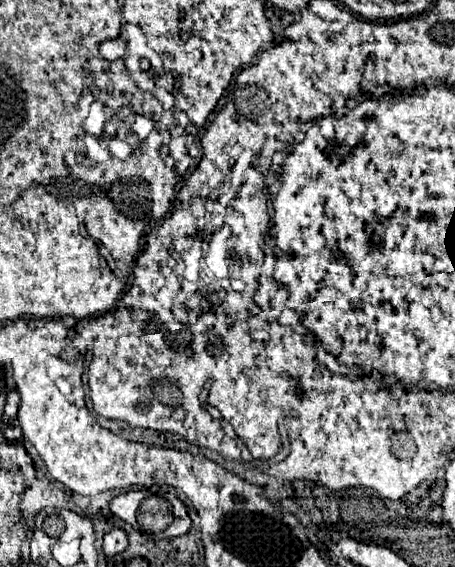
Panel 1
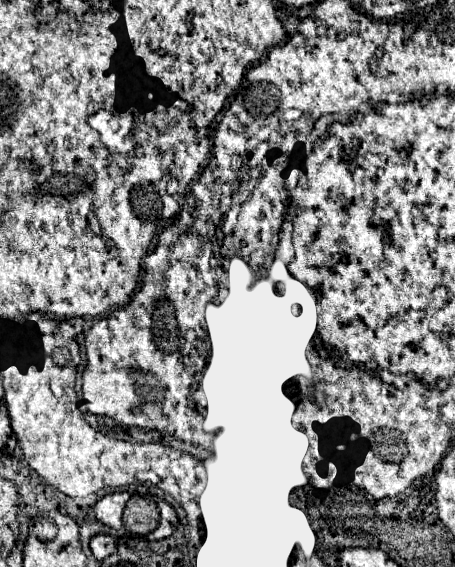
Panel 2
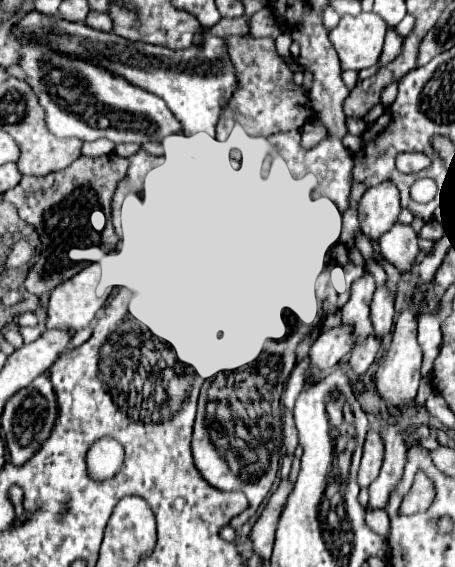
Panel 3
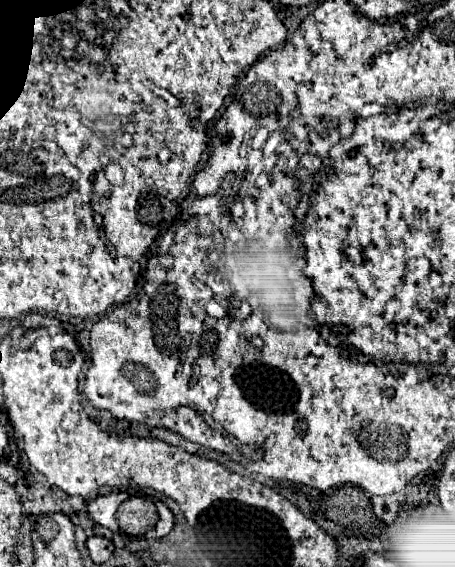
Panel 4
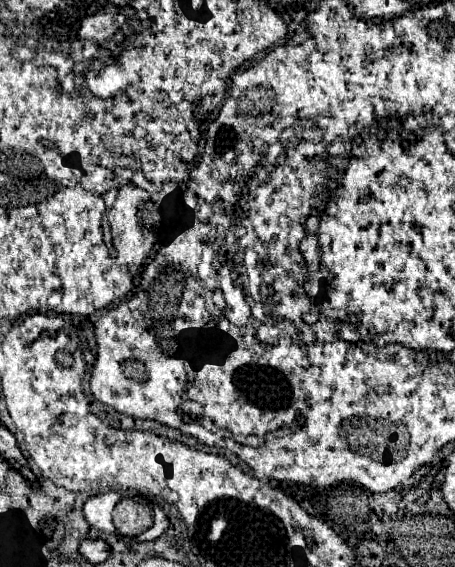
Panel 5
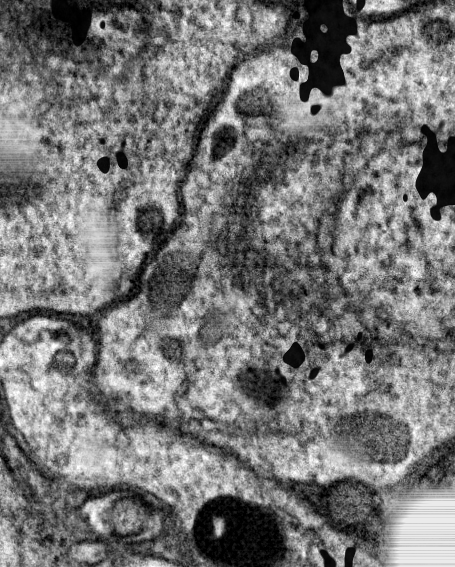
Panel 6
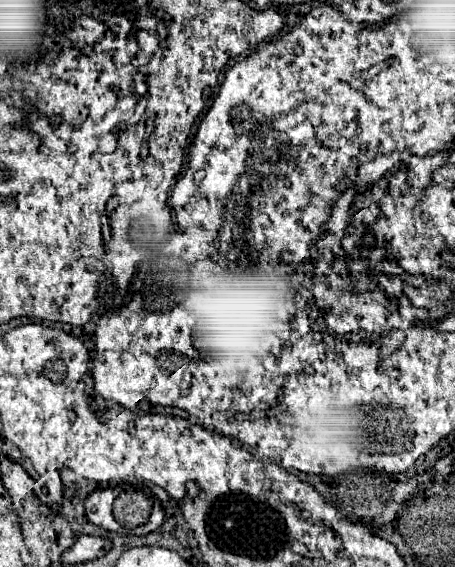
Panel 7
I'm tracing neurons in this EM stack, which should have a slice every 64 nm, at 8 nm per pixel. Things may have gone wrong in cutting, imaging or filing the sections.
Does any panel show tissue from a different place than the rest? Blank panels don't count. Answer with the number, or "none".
3

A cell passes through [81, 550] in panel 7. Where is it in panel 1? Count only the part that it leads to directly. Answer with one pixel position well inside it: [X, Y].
[114, 542]

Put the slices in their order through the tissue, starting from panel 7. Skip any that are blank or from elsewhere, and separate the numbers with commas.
7, 6, 5, 4, 2, 1

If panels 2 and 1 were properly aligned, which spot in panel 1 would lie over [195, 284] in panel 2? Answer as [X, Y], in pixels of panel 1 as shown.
[185, 286]

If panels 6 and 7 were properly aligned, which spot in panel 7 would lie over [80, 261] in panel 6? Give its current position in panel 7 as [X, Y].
[71, 269]

